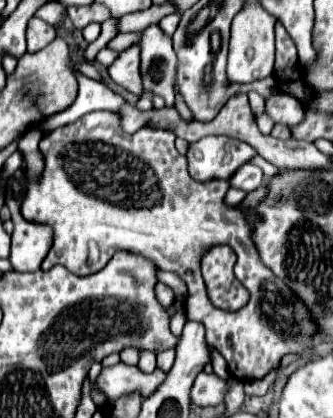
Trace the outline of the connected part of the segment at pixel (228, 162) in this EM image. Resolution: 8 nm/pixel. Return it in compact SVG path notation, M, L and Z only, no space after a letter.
M208 135L190 145L188 161L190 175L198 181L228 179L240 165L244 165L256 151L252 145L226 135Z

